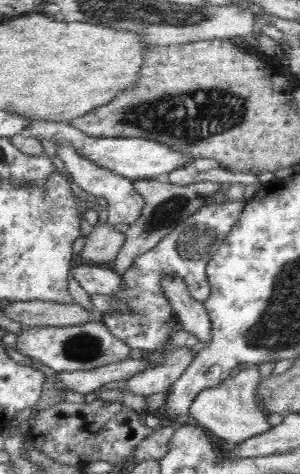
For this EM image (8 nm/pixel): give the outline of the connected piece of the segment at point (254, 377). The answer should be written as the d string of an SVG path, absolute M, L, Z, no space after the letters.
M258 364L248 365L236 376L230 376L216 387L204 389L192 403L189 414L208 432L232 444L239 444L272 429L268 414L262 413L253 400L253 393L260 383Z

